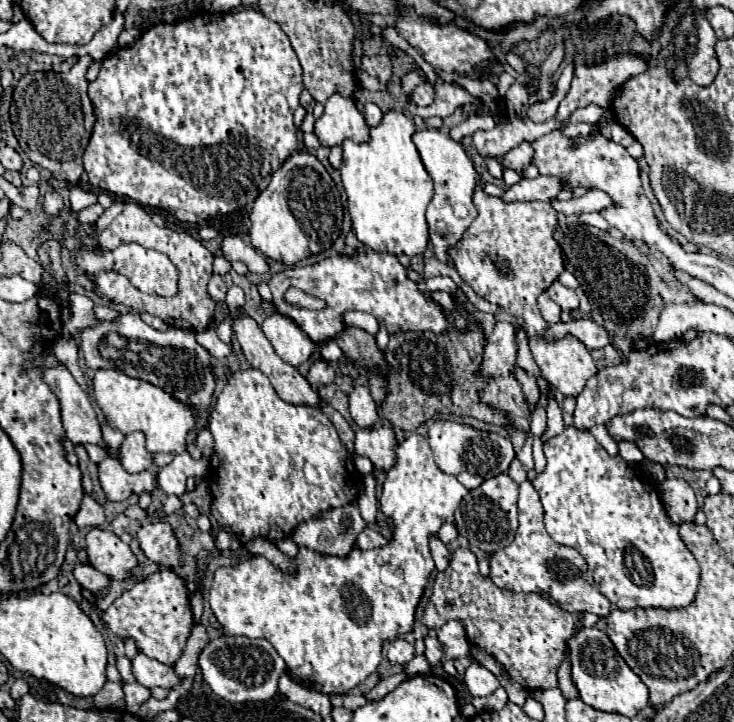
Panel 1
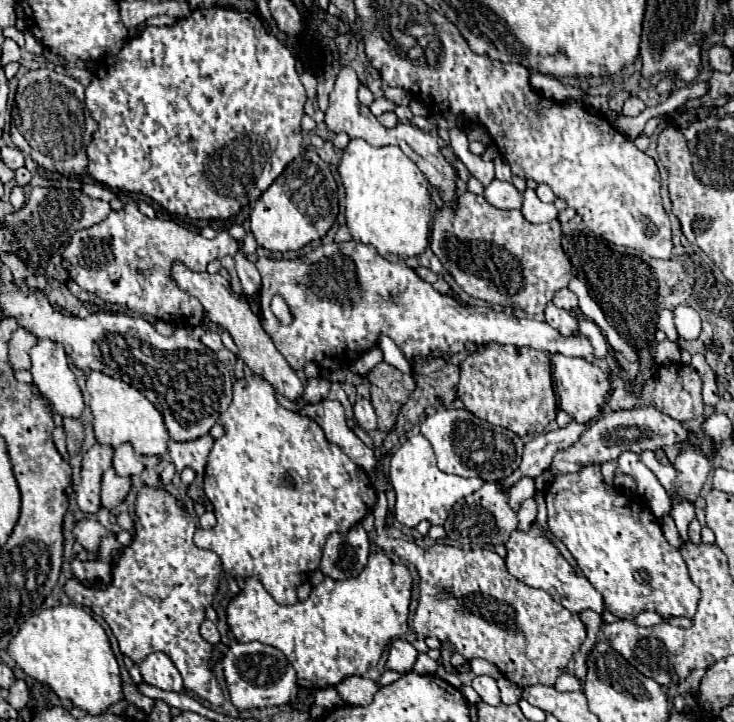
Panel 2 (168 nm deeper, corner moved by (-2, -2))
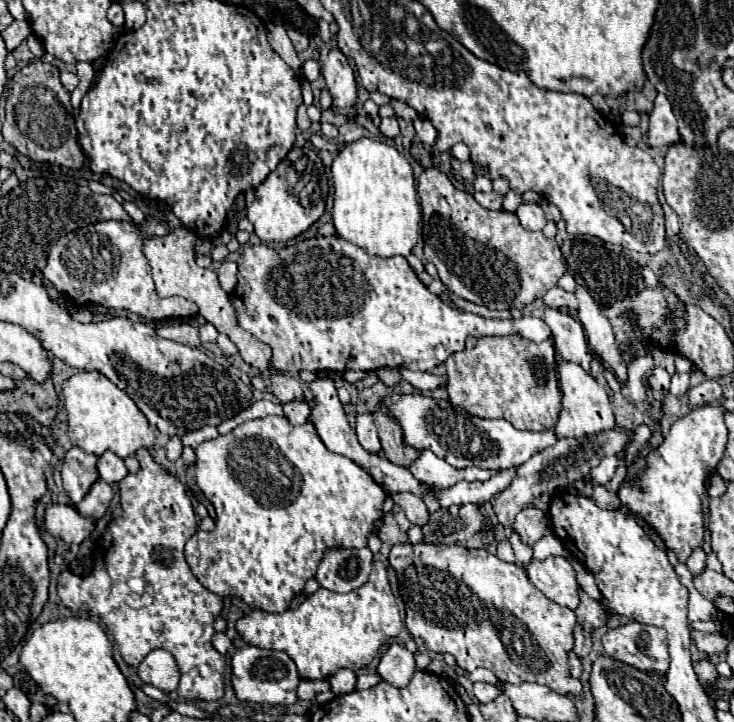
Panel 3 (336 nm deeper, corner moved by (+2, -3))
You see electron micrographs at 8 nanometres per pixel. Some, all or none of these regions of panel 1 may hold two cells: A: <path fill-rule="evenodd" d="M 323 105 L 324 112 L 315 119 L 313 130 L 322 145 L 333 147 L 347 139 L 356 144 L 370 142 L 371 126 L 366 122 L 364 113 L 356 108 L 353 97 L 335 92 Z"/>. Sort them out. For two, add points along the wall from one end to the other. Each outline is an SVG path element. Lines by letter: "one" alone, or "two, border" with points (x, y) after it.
A: one

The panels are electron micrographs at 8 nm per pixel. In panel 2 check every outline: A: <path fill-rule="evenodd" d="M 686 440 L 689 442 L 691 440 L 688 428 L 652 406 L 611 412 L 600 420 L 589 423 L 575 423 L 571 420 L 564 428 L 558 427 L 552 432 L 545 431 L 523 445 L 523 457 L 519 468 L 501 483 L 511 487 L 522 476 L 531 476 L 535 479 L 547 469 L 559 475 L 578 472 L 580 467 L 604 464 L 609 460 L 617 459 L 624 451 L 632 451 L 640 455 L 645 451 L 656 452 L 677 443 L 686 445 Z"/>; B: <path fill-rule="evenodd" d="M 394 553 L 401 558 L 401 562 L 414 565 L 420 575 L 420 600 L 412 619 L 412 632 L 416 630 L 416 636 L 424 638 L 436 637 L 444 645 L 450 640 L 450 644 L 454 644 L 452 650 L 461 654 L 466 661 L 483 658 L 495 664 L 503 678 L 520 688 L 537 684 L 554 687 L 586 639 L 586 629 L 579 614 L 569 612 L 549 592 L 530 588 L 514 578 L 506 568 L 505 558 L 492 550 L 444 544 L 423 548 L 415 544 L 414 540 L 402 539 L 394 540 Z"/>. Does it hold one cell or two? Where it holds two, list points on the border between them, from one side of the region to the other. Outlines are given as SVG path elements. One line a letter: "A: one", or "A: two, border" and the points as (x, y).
A: two, border (590, 422), (572, 444), (567, 448), (559, 450), (553, 456), (548, 469)
B: one

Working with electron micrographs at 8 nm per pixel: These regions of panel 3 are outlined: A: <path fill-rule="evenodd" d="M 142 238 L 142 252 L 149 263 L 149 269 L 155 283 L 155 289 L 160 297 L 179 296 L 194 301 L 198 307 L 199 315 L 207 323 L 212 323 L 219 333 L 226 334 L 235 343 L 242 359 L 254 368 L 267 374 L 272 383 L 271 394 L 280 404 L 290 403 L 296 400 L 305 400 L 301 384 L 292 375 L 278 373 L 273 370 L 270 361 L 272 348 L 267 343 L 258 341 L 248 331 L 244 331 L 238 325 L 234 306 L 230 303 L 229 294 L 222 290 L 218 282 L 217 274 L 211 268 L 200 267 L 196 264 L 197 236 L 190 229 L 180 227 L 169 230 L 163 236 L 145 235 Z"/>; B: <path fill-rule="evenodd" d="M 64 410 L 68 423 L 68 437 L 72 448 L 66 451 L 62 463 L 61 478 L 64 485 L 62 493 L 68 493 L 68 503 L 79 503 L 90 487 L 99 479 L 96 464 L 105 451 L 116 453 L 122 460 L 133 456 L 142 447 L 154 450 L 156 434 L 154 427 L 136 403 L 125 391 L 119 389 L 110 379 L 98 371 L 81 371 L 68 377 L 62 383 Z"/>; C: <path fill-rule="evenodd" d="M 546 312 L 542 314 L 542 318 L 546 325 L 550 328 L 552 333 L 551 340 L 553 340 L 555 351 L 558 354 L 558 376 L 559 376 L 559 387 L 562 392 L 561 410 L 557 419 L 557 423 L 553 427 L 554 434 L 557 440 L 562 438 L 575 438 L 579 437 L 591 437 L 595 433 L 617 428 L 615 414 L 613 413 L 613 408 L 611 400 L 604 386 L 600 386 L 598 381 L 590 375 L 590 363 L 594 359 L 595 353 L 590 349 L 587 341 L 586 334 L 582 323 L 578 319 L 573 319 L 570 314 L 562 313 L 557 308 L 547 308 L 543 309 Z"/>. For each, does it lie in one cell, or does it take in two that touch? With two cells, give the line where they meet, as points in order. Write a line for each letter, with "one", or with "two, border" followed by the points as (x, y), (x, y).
A: one
B: two, border (73, 446), (79, 446), (87, 452), (98, 456)
C: two, border (558, 359), (575, 362), (589, 374)

